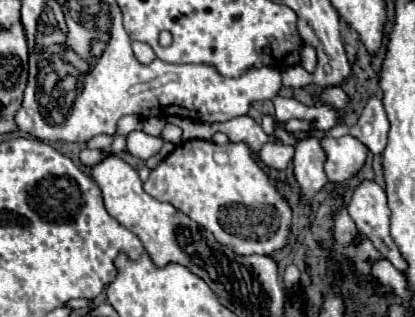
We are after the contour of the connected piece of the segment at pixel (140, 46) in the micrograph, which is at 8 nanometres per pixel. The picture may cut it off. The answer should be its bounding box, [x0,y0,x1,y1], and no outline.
[133,41,155,63]

